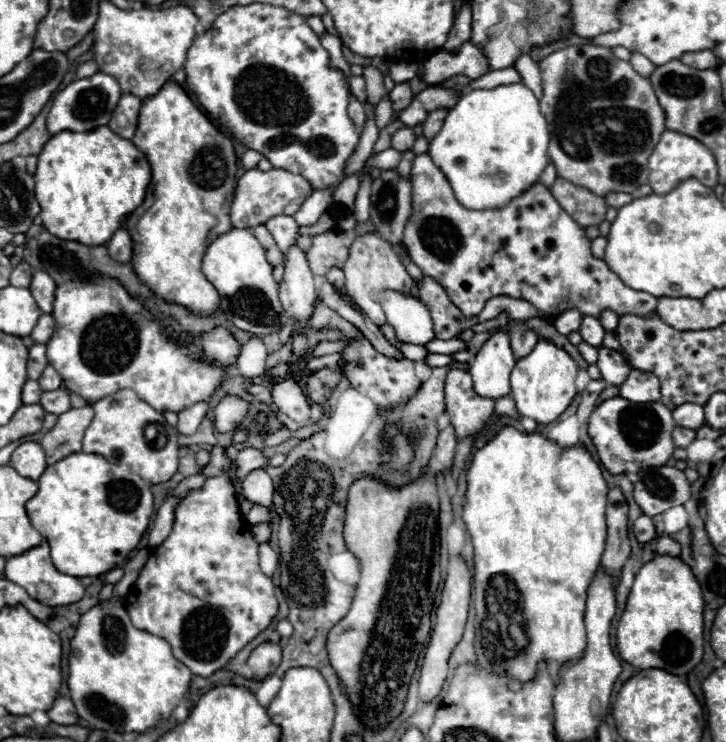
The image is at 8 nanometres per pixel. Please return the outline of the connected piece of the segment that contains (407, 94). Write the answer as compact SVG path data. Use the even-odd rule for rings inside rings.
M408 82L396 84L396 86L394 86L394 90L390 92L390 100L392 100L394 112L404 110L404 108L410 104L410 100L412 100L412 90L410 90L410 84L408 84Z

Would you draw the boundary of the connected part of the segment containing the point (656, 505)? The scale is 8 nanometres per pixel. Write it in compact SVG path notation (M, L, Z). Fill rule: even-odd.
M672 466L642 468L634 484L634 498L644 514L656 516L690 498L690 484L682 470Z

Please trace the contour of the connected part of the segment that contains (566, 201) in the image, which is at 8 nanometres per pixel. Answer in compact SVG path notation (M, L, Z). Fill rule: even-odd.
M556 178L554 186L552 186L552 196L558 200L558 204L562 204L562 208L576 218L576 222L582 228L588 226L600 226L600 222L604 220L604 214L608 210L604 198L592 194L586 188L574 186L568 180Z

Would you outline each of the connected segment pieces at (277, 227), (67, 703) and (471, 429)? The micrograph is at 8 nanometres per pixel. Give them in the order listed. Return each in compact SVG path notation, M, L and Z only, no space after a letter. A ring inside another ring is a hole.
M272 216L264 226L270 230L272 238L276 240L276 244L284 254L298 238L298 224L294 222L292 216Z
M58 696L52 704L52 708L48 710L48 718L56 724L76 724L78 714L74 712L74 704L70 698Z
M450 368L446 376L446 408L458 436L472 436L494 414L494 400L478 396L468 370Z

